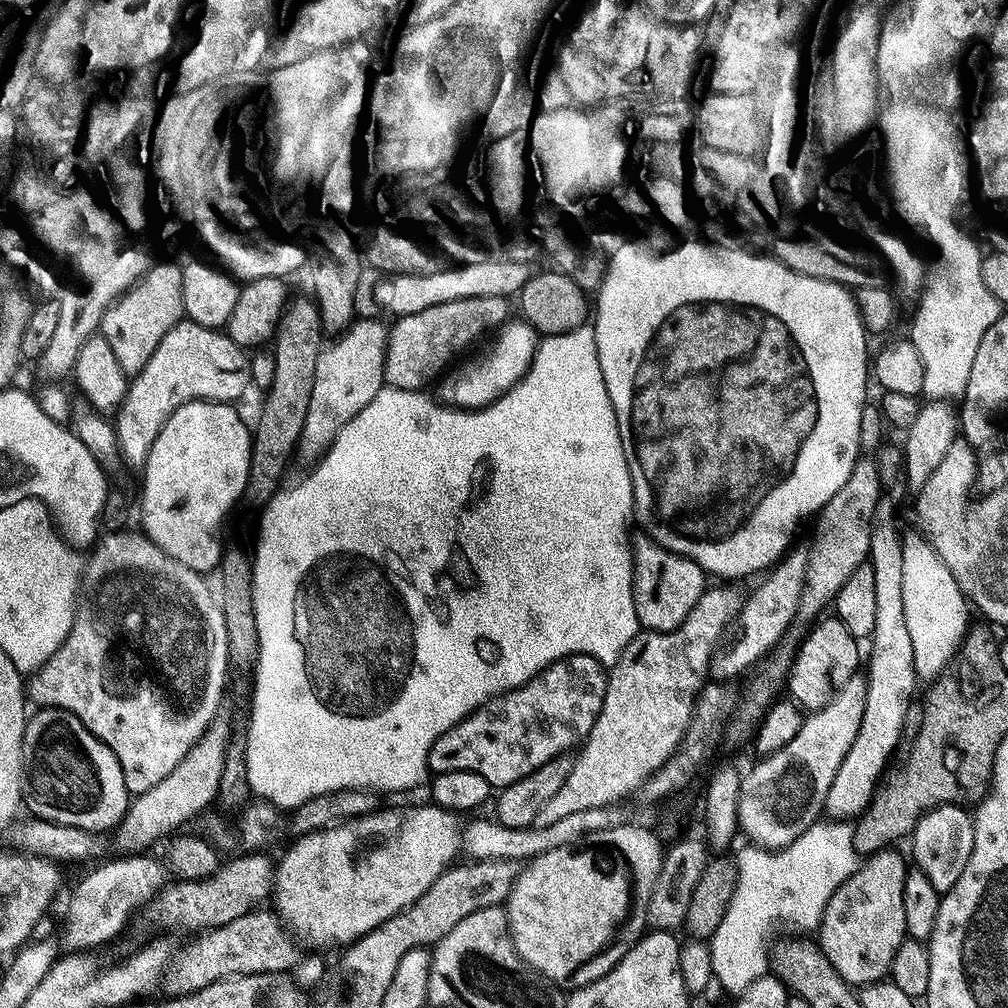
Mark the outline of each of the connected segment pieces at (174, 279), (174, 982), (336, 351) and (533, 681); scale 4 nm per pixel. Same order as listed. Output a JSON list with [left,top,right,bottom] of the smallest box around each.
[[99,263,185,378],[162,911,302,996],[298,319,388,462],[428,656,608,790]]

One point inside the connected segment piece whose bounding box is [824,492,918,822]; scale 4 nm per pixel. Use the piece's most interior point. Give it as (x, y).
(891, 676)

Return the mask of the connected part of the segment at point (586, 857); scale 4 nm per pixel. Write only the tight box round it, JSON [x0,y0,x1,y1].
[506,839,632,985]

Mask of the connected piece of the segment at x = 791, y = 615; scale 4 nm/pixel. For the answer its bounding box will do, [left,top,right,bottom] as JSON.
[708,548,810,681]

